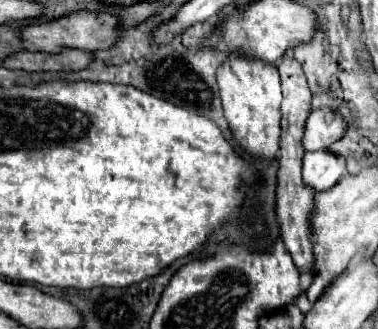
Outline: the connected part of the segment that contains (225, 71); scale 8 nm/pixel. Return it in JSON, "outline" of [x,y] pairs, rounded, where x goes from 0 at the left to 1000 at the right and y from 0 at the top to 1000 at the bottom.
{"outline":[[[614,164],[603,170],[571,219],[582,298],[593,322],[593,353],[624,432],[661,468],[693,480],[730,480],[741,426],[741,237],[720,195],[704,195],[667,170]]]}

